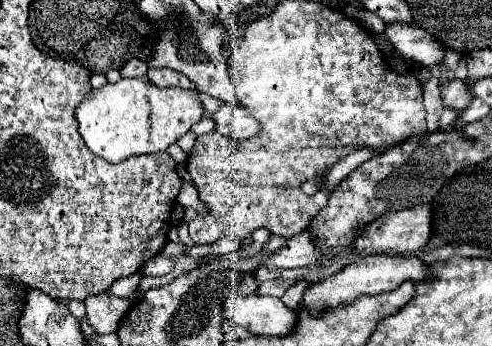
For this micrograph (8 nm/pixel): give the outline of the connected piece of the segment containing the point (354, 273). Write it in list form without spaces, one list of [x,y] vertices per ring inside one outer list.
[[[371,255],[371,257],[363,257],[361,261],[345,267],[341,273],[337,273],[331,279],[325,279],[321,283],[311,285],[305,295],[303,295],[303,305],[311,311],[311,313],[321,313],[325,309],[331,309],[333,305],[341,305],[341,303],[349,303],[355,301],[357,297],[361,297],[361,293],[369,295],[369,293],[387,293],[391,289],[397,289],[405,279],[411,279],[415,283],[423,281],[427,277],[427,265],[409,255],[409,257],[385,257],[385,255]]]

